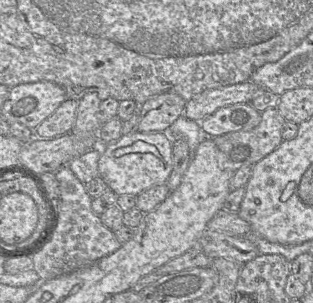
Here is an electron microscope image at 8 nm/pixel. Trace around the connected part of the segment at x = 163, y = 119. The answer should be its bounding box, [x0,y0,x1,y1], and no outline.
[138,93,186,132]

